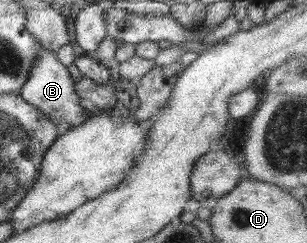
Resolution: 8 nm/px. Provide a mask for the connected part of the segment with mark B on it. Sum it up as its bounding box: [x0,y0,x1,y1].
[18,47,85,128]

